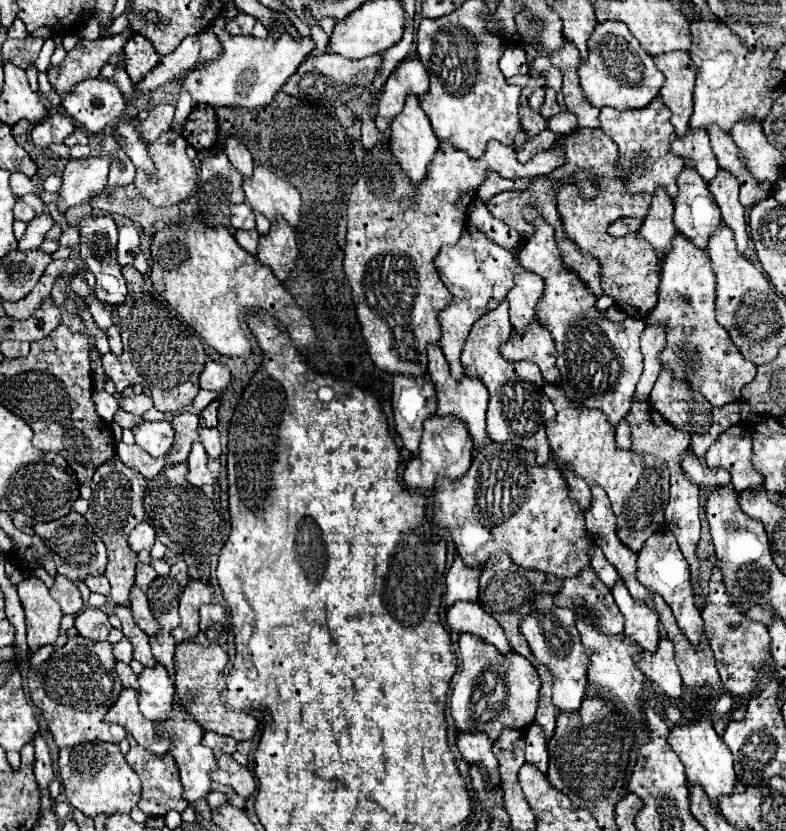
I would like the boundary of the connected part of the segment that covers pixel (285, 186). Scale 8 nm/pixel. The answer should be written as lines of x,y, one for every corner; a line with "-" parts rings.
255,164
253,176
243,180
243,190
247,204
255,212
261,212
271,224
277,222
277,216
283,216
293,228
297,228
301,220
301,194
293,184

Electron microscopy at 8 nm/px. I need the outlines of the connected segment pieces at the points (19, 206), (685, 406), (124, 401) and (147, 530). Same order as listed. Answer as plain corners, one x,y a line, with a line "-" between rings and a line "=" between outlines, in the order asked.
17,200
13,212
15,212
15,220
21,220
25,224
29,224
35,218
35,210
29,204
25,204
23,200
=
667,368
661,370
661,374
651,390
651,404
657,408
657,412
661,412
661,416
665,420
669,420
669,424
673,424
675,428
681,428
683,432
689,432
691,450
701,462
705,460
705,450
709,450
711,444
717,442
717,436
721,436
721,432
725,432
725,428
731,428
733,424
739,422
739,418
735,418
735,416
741,410
741,402
739,402
739,408
737,408
737,404
727,404
721,408
711,406
699,392
687,388
685,382
675,382
=
131,394
127,398
121,398
121,408
125,412
131,412
131,414
137,414
137,416
143,416
147,410
153,408
153,400
151,396
145,396
145,394
=
141,522
137,524
131,534
129,534
129,548
133,552
141,552
141,550
151,550
153,548
153,542
155,542
155,530
147,524
147,522

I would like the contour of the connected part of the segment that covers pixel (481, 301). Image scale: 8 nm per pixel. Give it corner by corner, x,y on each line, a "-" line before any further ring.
465,228
461,234
461,240
455,246
443,246
441,252
435,258
437,272
445,284
449,284
449,290
453,294
453,302
449,308
439,312
441,322
441,350
451,366
451,376
457,380
463,380
463,366
461,366
461,350
465,346
465,340
469,336
471,326
487,314
491,308
497,308
507,292
515,284
515,272
517,272
517,256
509,250
493,244
483,232
477,232
473,228

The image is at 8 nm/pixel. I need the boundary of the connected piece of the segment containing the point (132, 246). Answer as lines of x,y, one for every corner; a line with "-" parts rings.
121,226
119,228
119,244
117,244
117,260
121,266
133,264
135,256
139,254
139,230
135,226

